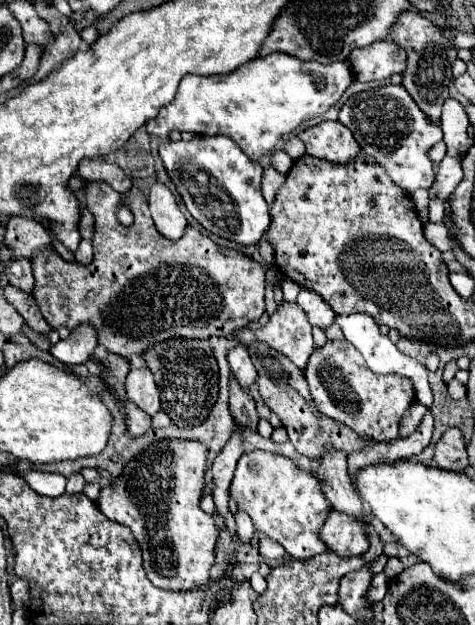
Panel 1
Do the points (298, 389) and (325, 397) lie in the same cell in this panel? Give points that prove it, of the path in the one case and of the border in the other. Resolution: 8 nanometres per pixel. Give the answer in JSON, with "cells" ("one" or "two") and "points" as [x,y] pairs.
{"cells":"two","points":[[303,370],[316,407],[324,415],[344,425],[349,425],[350,429],[359,433],[362,437],[366,436],[367,438],[373,438],[373,440]]}

